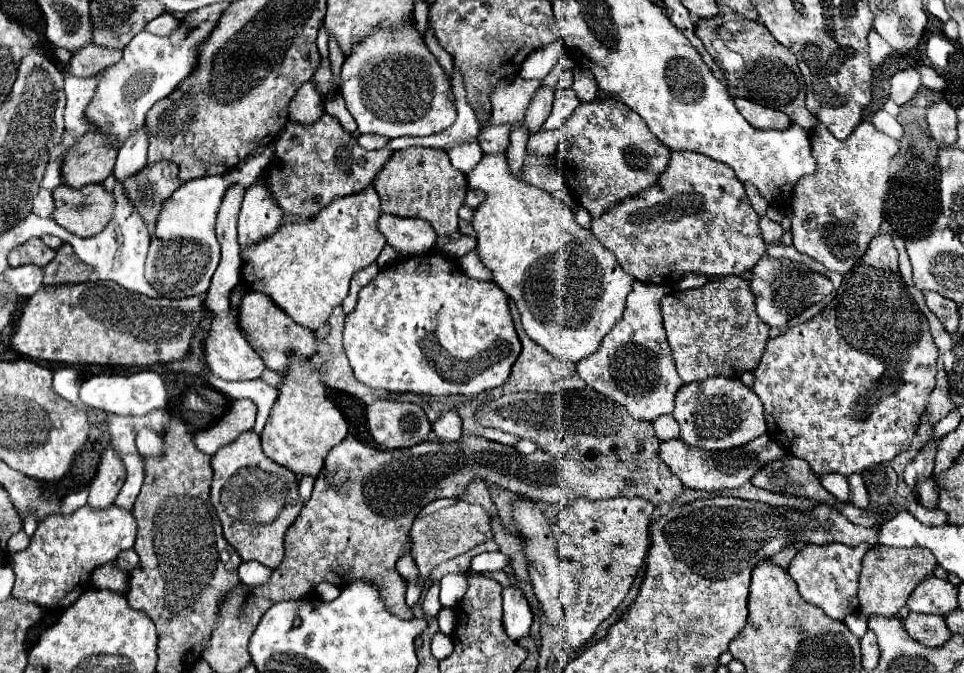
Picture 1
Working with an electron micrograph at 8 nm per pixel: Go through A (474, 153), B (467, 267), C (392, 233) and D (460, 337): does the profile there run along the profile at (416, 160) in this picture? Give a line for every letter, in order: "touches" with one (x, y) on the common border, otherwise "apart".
A: touches (452, 164)
B: touches (466, 252)
C: touches (416, 217)
D: touches (441, 251)

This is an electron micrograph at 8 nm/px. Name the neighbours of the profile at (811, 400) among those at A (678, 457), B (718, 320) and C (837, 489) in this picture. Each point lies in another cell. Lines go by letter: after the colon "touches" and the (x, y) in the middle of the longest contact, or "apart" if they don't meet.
A: touches (776, 442)
B: touches (762, 354)
C: touches (833, 472)

